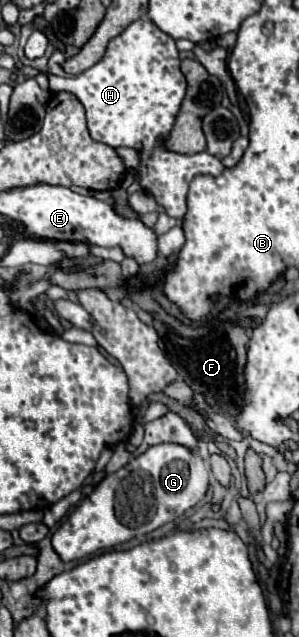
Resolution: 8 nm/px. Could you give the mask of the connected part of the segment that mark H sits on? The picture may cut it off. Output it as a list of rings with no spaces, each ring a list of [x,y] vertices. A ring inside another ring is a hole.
[[[137,20],[127,26],[109,48],[99,64],[81,72],[79,76],[49,74],[49,90],[65,90],[75,94],[87,112],[87,126],[91,138],[113,148],[129,146],[141,154],[139,180],[141,186],[153,194],[157,204],[171,216],[185,216],[185,198],[189,182],[199,174],[221,174],[225,168],[219,158],[207,154],[183,156],[169,152],[161,142],[169,134],[177,110],[183,102],[187,82],[179,70],[179,52],[175,40],[161,32],[149,20]]]

